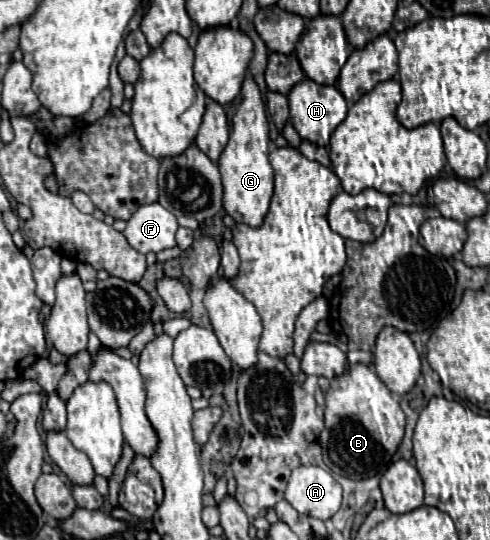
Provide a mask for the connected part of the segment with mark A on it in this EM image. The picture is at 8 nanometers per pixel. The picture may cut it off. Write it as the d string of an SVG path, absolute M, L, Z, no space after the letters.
M315 464L299 466L291 472L285 500L299 514L329 520L341 506L341 486L327 470Z

